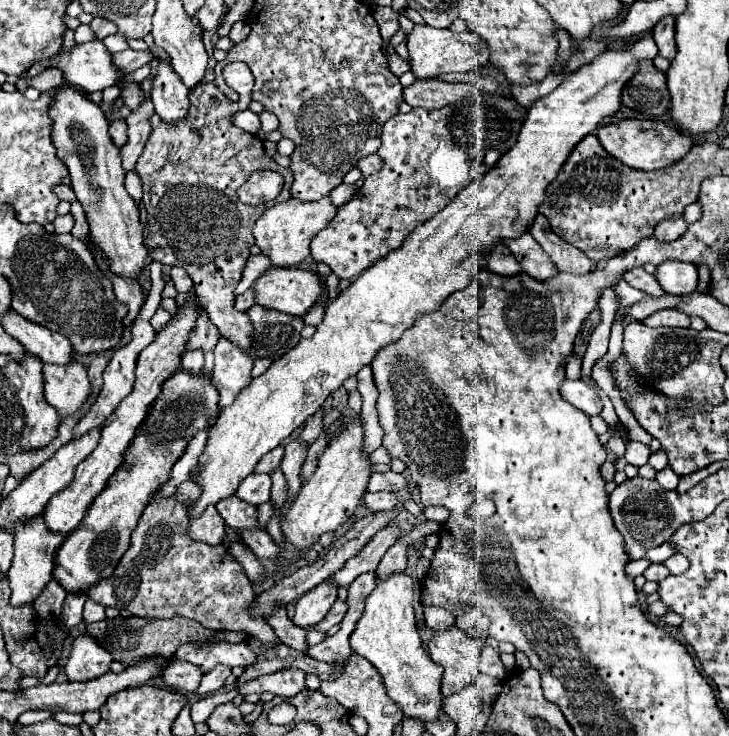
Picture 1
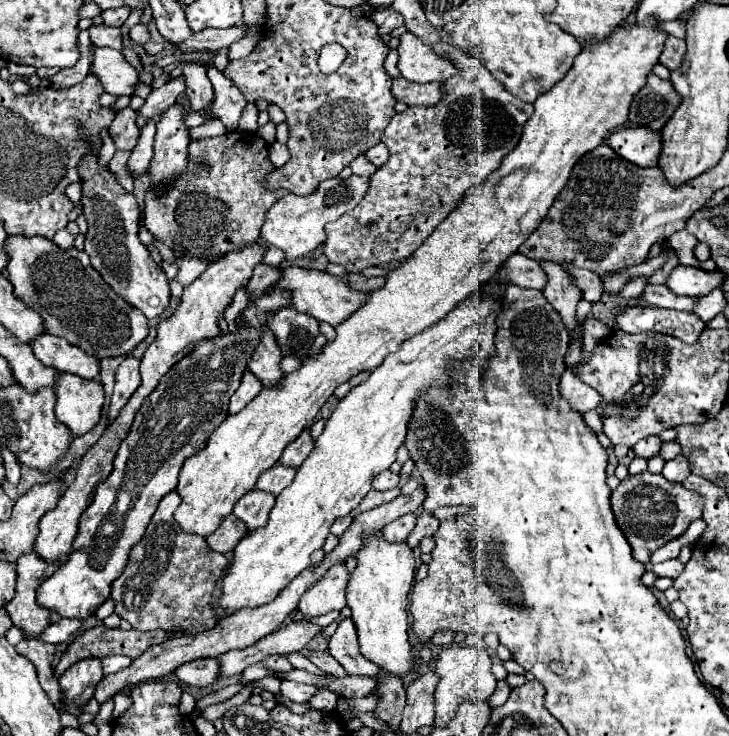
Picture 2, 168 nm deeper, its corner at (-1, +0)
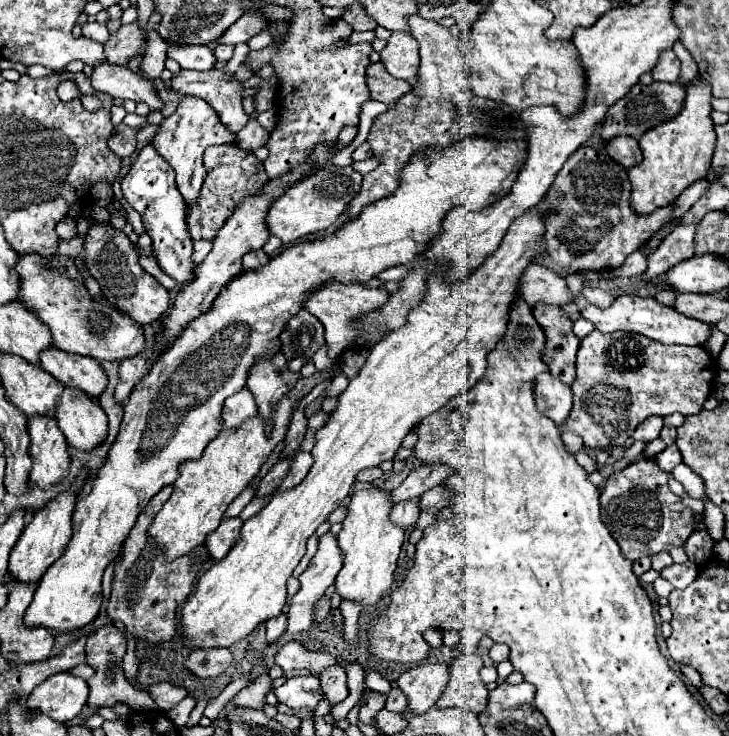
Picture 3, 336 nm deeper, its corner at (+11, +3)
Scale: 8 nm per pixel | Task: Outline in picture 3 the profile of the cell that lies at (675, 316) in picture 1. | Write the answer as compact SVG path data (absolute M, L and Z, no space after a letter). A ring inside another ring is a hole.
M618 296L612 306L608 308L596 308L592 304L584 306L580 312L586 320L594 322L596 330L600 332L636 332L642 336L648 336L652 340L658 340L662 344L684 344L684 346L702 346L708 338L708 330L710 326L700 322L700 320L692 320L684 314L678 314L674 308L664 306L660 302L656 302L654 298L640 298L640 296Z

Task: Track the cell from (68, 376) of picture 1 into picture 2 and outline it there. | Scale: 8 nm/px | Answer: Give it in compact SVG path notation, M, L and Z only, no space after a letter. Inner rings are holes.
M60 373L56 385L56 417L78 437L92 431L104 407L104 389L98 381L84 381L70 373Z

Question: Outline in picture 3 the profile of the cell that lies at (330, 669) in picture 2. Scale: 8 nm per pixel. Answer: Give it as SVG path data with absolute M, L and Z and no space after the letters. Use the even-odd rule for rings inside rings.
M328 666L326 670L320 672L320 682L322 682L322 692L324 696L332 702L338 704L348 696L348 686L346 686L346 672L342 666Z

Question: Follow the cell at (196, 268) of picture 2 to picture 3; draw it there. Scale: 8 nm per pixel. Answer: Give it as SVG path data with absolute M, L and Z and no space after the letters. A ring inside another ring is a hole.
M194 242L194 252L192 252L192 262L194 264L200 264L202 262L202 258L210 252L210 248L212 248L212 244L210 242Z

